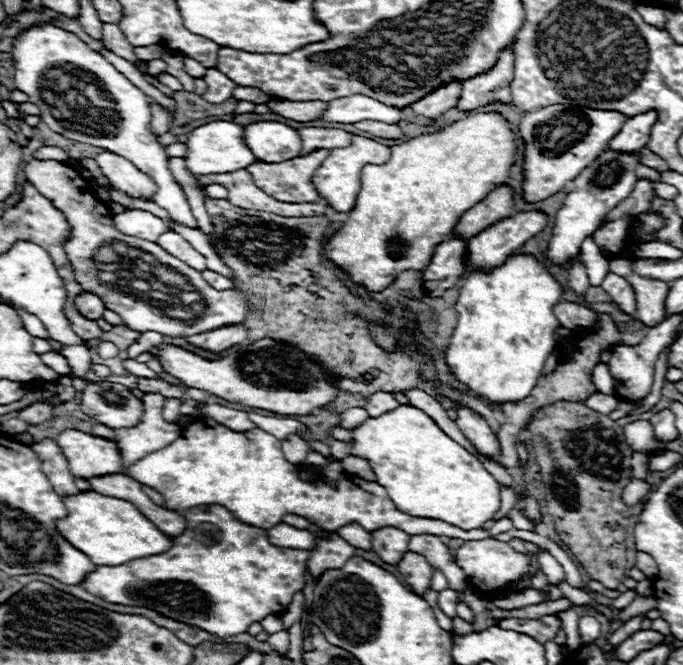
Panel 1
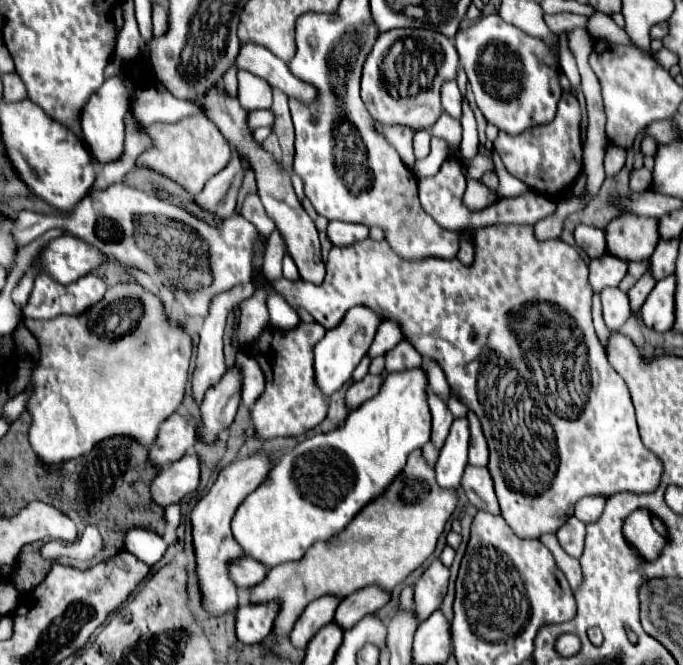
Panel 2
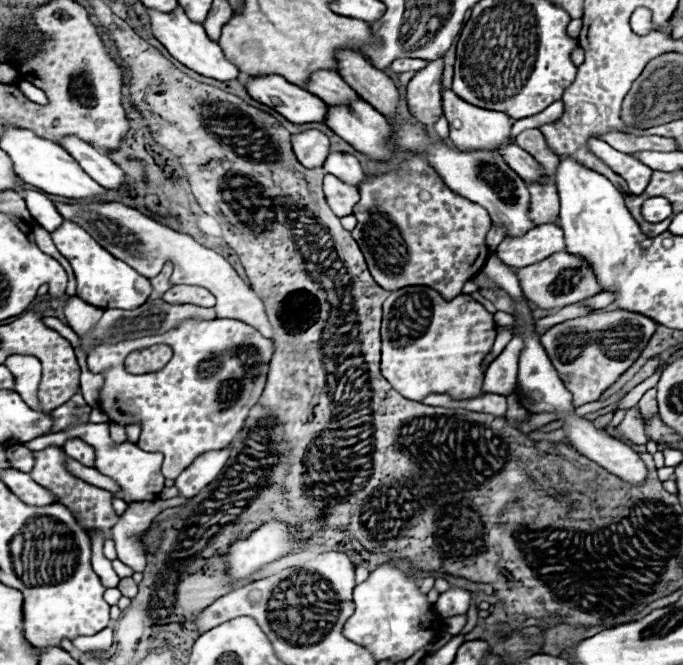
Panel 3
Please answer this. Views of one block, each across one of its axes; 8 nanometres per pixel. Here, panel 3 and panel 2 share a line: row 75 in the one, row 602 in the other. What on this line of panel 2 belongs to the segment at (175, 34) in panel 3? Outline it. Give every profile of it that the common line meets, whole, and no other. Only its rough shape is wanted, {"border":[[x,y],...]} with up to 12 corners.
{"border":[[254,454],[220,470],[192,508],[202,608],[238,608],[226,564],[244,556],[230,532],[242,500],[268,474]]}

